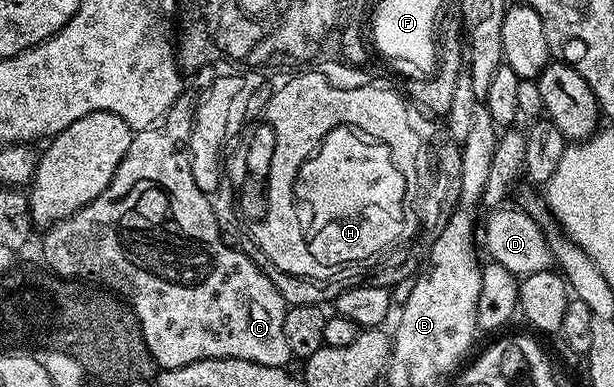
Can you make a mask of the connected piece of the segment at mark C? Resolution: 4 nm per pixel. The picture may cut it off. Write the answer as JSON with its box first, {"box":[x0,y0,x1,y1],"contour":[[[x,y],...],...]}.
{"box":[43,117,294,371],"contour":[[[172,117],[165,118],[162,126],[168,131],[159,131],[159,126],[156,125],[137,130],[126,149],[126,157],[122,157],[110,185],[106,185],[106,189],[101,195],[94,197],[94,201],[90,201],[86,207],[75,211],[69,219],[52,224],[43,232],[45,259],[43,262],[46,264],[47,270],[51,271],[53,275],[63,275],[66,279],[95,281],[97,284],[111,289],[117,296],[123,297],[138,317],[148,352],[156,360],[157,368],[173,371],[203,359],[241,359],[242,361],[254,361],[258,365],[266,365],[267,367],[287,368],[288,362],[293,362],[294,356],[290,345],[286,345],[286,333],[284,332],[286,304],[282,293],[278,293],[270,276],[265,274],[265,271],[249,255],[245,254],[243,250],[237,249],[235,251],[234,248],[227,247],[220,240],[219,226],[208,227],[208,221],[210,222],[209,196],[194,185],[194,173],[190,169],[190,161],[188,160],[190,151],[185,140],[190,134],[189,128],[187,126],[176,127]]]}

